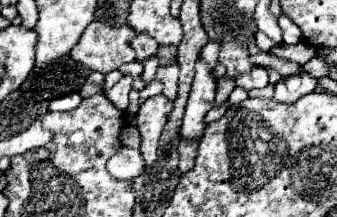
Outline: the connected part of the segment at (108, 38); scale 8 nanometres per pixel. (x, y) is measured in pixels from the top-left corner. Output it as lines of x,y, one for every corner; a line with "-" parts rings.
93,21
71,49
71,57
93,71
111,73
135,59
135,51
129,45
133,37
135,31
131,27
115,29
107,23

